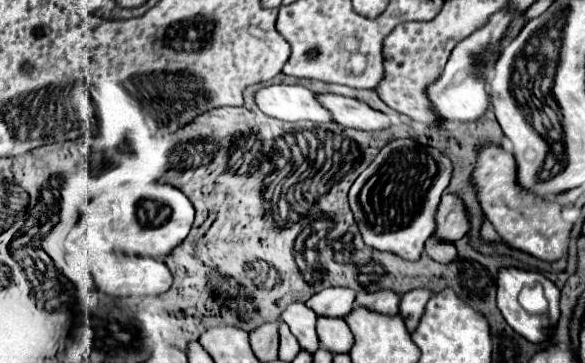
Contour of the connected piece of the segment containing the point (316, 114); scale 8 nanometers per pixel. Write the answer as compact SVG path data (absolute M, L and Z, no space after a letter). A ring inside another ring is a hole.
M268 85L256 93L258 107L282 121L314 121L332 123L332 113L318 101L318 93L304 85Z

